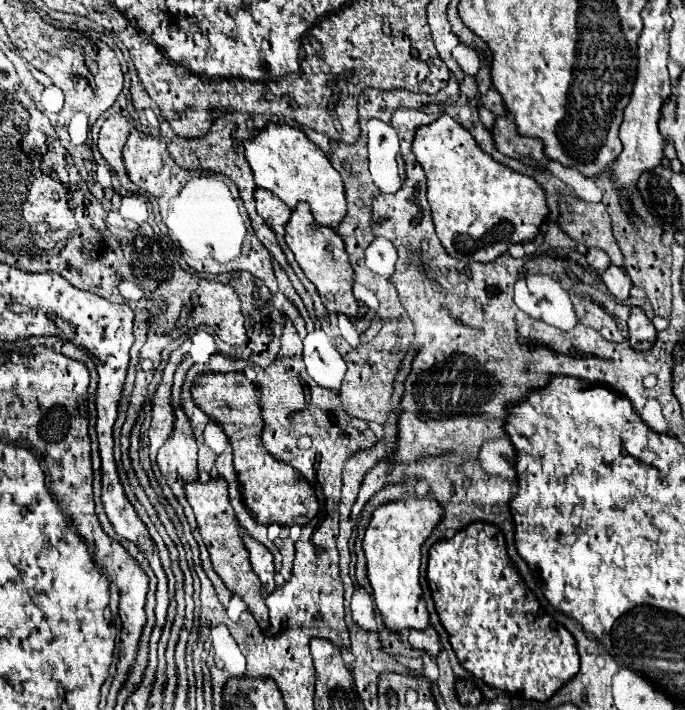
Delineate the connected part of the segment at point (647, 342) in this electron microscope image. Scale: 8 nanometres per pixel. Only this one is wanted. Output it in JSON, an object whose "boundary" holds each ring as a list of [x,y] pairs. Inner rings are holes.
{"boundary":[[[632,308],[628,318],[628,342],[634,350],[650,350],[656,340],[656,328],[640,308]]]}

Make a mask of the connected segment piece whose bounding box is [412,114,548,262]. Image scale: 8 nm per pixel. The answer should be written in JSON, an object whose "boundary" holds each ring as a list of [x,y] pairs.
{"boundary":[[[448,114],[416,130],[412,154],[426,172],[436,234],[452,258],[492,262],[510,244],[528,242],[538,234],[548,214],[542,188],[530,176],[494,162]]]}

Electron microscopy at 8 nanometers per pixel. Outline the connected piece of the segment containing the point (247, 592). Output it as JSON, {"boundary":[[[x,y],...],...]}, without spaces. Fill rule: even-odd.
{"boundary":[[[212,478],[208,482],[192,480],[192,482],[184,484],[184,492],[186,492],[186,498],[188,498],[194,514],[196,514],[200,536],[202,536],[208,552],[210,552],[214,572],[222,578],[222,582],[226,584],[226,588],[232,594],[240,596],[248,604],[248,610],[256,618],[258,626],[262,630],[266,630],[268,628],[268,612],[266,612],[266,606],[264,606],[262,584],[256,578],[256,574],[252,572],[252,566],[250,566],[250,560],[248,560],[248,552],[246,552],[244,544],[242,544],[242,530],[238,526],[234,510],[230,508],[226,480],[222,480],[222,478]]]}

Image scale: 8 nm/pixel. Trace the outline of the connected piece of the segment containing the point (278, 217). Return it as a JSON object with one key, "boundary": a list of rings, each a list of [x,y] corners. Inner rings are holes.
{"boundary":[[[256,188],[254,198],[256,198],[256,210],[262,216],[262,220],[274,230],[278,240],[284,240],[284,224],[290,218],[292,210],[286,208],[286,204],[278,200],[278,196],[274,196],[272,192],[266,192],[264,188]]]}

